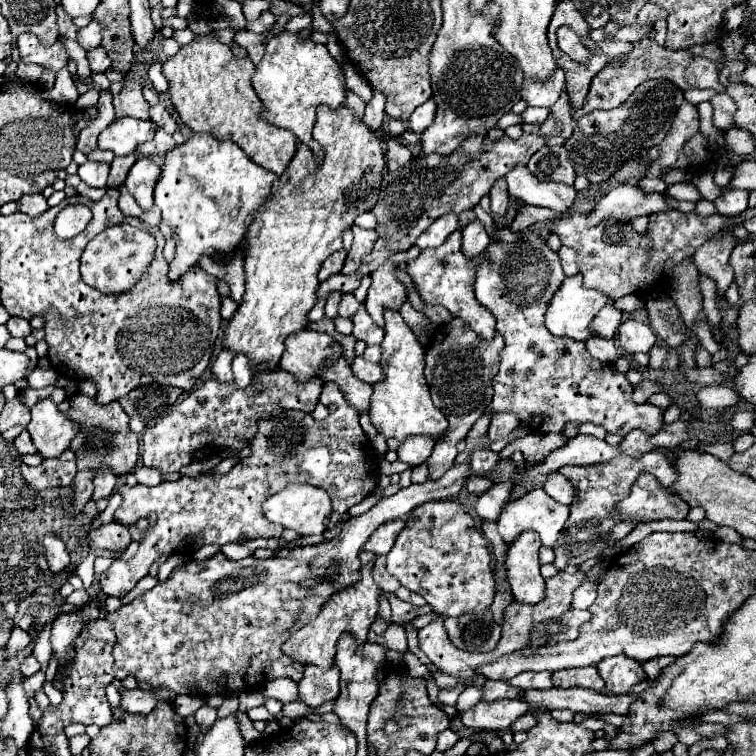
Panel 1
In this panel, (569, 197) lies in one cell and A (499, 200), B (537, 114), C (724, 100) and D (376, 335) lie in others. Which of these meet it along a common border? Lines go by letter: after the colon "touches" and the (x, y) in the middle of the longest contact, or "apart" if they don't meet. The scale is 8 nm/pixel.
A: touches (507, 187)
B: apart
C: apart
D: apart

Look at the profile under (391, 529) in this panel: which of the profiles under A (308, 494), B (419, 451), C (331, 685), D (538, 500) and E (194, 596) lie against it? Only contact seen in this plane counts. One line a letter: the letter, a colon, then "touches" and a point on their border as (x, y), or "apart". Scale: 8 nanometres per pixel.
A: apart
B: apart
C: apart
D: apart
E: touches (379, 526)

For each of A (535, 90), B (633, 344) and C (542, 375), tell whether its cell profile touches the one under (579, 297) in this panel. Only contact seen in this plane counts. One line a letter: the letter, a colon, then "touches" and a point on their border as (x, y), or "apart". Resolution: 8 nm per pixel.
A: apart
B: apart
C: touches (545, 313)

